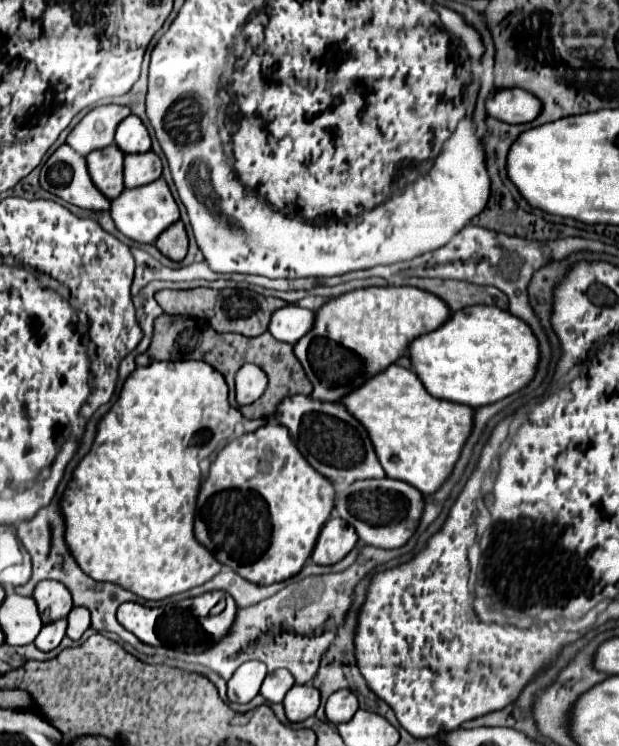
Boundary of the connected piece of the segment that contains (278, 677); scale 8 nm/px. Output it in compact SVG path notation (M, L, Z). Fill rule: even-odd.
M277 669L273 673L269 673L261 685L261 695L269 701L269 703L281 703L283 697L287 695L287 691L295 685L293 675L287 669Z

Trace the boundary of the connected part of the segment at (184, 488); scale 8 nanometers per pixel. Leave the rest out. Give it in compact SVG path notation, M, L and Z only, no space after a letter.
M163 361L163 363L151 363L149 367L143 369L135 369L123 389L121 395L117 399L117 403L113 403L113 407L101 417L101 421L97 423L97 433L95 433L95 443L91 445L89 453L81 459L81 463L75 467L73 471L73 479L67 485L61 501L59 501L59 509L63 513L63 519L67 523L67 547L71 549L71 555L75 557L77 565L91 577L97 581L109 581L109 583L117 583L123 589L143 597L143 599L165 599L171 597L175 593L183 593L187 589L193 589L197 585L207 583L209 579L213 579L219 571L221 571L221 563L215 561L215 557L211 553L207 553L207 549L203 545L199 545L193 537L193 513L195 513L195 499L197 499L197 491L201 485L201 467L199 463L207 457L211 457L213 453L217 453L231 437L233 437L233 429L235 425L243 419L241 413L237 409L233 409L227 401L227 393L229 387L223 379L221 373L217 373L211 365L203 363L203 361Z

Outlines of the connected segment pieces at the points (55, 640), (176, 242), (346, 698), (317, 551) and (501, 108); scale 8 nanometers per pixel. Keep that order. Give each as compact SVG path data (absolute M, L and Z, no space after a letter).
M63 619L63 621L53 621L51 625L45 625L45 627L41 629L39 637L35 639L35 645L37 645L41 651L51 651L51 649L55 649L55 647L61 643L63 635L65 635L65 627L67 627L67 621L65 621L65 619Z
M177 221L169 229L165 229L155 241L155 247L171 261L181 261L187 255L187 233L183 223Z
M341 689L341 691L335 691L329 699L327 699L327 705L325 705L325 715L331 723L345 723L349 721L355 711L359 709L359 703L357 703L357 697L349 691L349 689Z
M331 517L315 543L311 561L317 565L333 565L357 545L357 533L341 517Z
M501 89L487 101L489 115L505 123L531 123L539 109L539 99L523 89Z

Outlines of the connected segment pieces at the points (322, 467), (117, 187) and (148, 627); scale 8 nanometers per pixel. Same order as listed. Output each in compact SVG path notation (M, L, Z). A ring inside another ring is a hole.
M305 395L287 397L285 401L279 401L275 409L275 423L289 429L291 441L303 453L307 463L311 463L311 467L315 467L317 473L327 477L331 483L351 483L385 475L367 431L339 403L315 401Z
M109 145L87 155L87 169L97 189L107 197L115 199L125 189L123 185L123 151L117 145Z
M209 591L197 597L181 599L177 603L167 603L157 609L143 607L139 603L123 603L117 609L117 621L137 635L143 643L155 645L155 647L171 647L179 651L203 651L213 645L213 641L219 641L227 635L229 627L233 625L237 607L231 595L223 591ZM221 599L225 599L225 607L219 613L213 613L213 605L217 605Z

